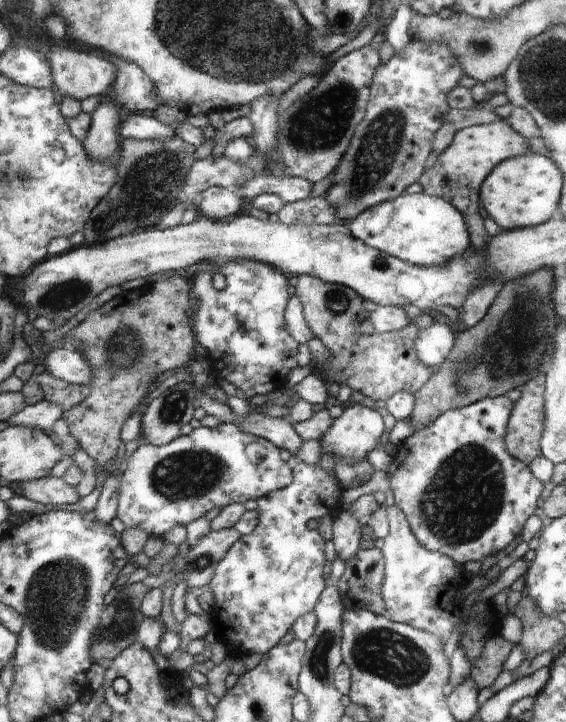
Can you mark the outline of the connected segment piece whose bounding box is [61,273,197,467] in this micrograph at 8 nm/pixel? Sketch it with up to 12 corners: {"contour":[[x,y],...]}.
{"contour":[[189,274],[122,291],[68,332],[91,392],[64,411],[98,465],[154,376],[197,343]]}

